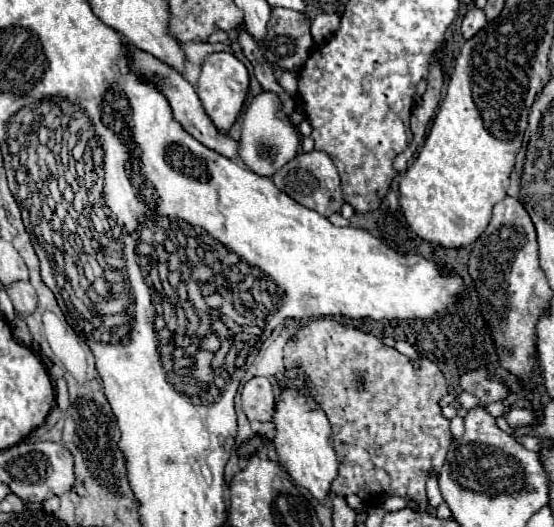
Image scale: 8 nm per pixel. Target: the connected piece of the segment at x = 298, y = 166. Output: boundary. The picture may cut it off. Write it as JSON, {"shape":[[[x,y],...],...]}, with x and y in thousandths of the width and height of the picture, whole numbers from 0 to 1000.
{"shape":[[[576,285],[540,288],[525,307],[518,307],[504,326],[496,326],[489,334],[489,342],[496,345],[496,353],[507,364],[525,372],[543,391],[554,391],[554,395],[576,402],[579,410],[597,410],[601,402],[612,402],[619,391],[612,330],[608,330],[605,311],[597,307],[597,300],[587,288],[576,288]]]}

